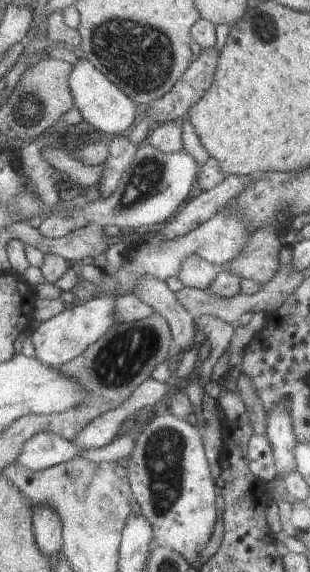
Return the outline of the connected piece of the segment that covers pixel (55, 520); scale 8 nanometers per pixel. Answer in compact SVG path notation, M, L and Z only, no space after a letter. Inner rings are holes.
M36 506L34 512L34 531L43 554L50 556L63 554L64 536L61 516L50 506Z

